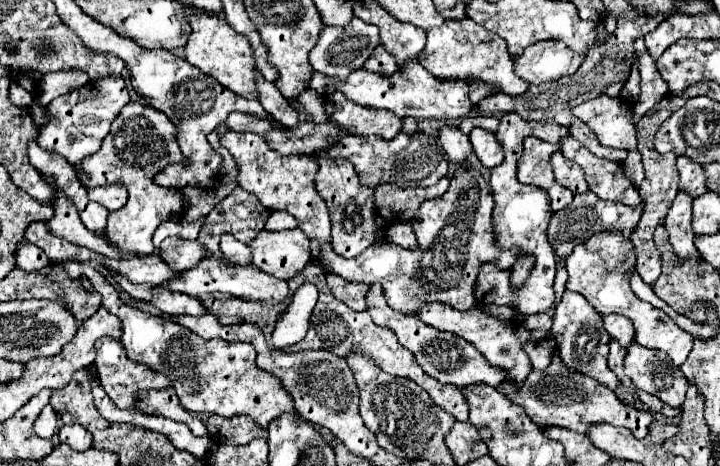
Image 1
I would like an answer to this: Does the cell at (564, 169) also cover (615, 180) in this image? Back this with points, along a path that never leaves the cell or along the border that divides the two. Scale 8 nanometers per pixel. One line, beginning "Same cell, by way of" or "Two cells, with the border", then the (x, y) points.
Two cells, with the border (561, 150), (562, 153), (569, 160), (574, 160), (583, 169), (585, 180), (589, 185), (589, 191)

